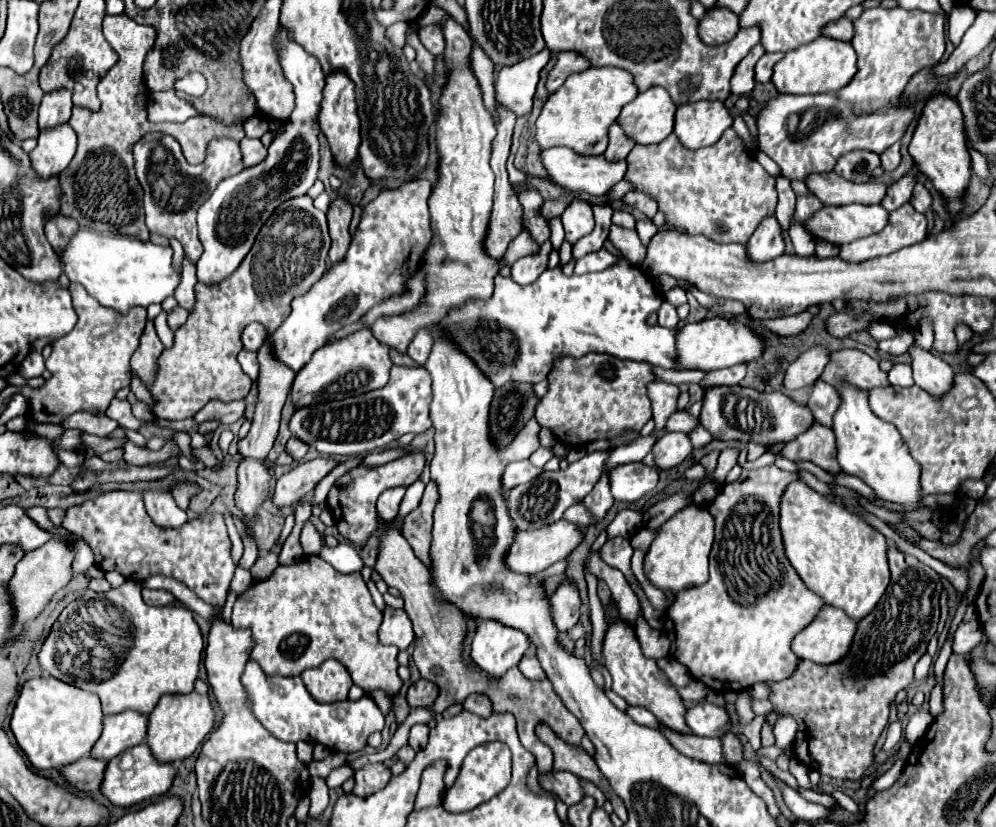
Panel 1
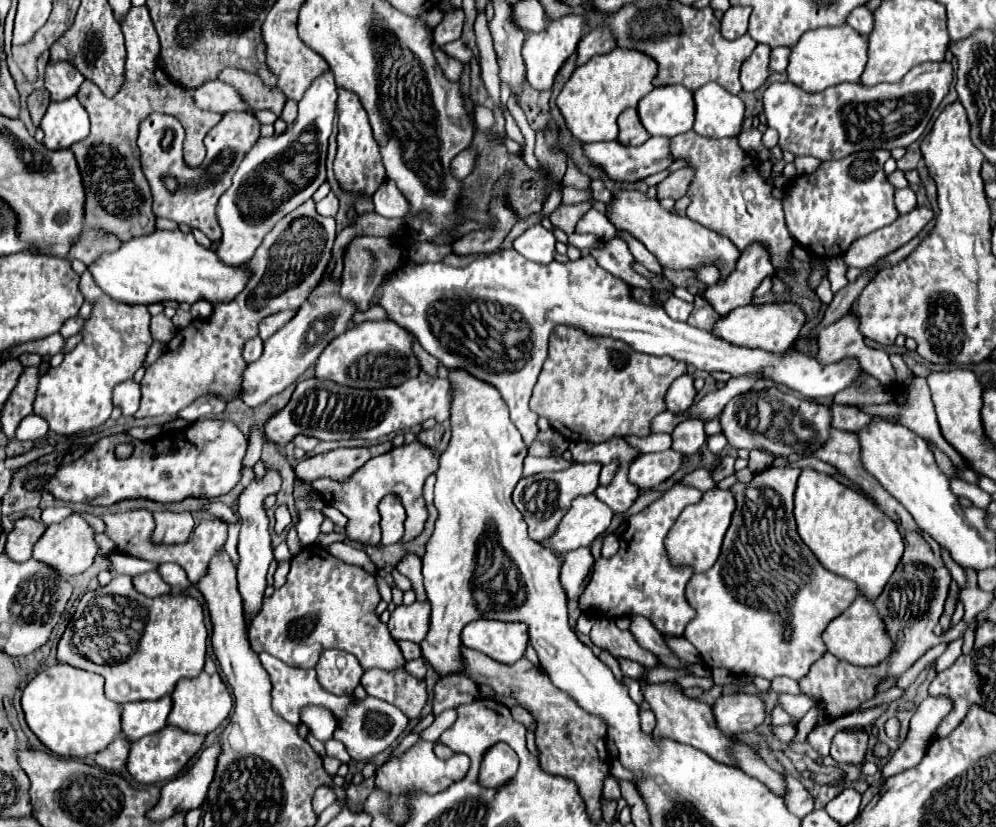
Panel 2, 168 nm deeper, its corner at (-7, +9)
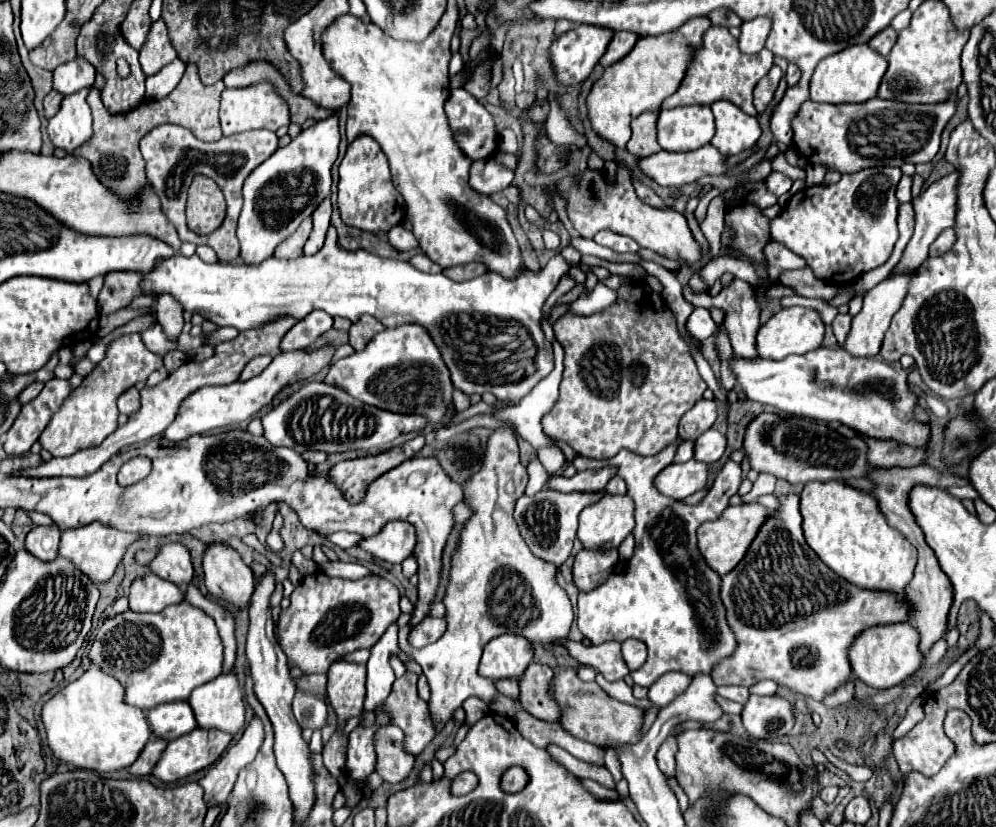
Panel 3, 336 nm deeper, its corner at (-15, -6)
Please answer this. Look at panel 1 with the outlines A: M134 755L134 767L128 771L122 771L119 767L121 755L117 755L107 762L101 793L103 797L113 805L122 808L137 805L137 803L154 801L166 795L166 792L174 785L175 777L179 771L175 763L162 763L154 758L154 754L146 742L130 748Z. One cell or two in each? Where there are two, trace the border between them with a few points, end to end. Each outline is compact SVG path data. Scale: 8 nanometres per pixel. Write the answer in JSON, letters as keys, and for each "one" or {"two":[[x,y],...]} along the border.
{"A":"one"}

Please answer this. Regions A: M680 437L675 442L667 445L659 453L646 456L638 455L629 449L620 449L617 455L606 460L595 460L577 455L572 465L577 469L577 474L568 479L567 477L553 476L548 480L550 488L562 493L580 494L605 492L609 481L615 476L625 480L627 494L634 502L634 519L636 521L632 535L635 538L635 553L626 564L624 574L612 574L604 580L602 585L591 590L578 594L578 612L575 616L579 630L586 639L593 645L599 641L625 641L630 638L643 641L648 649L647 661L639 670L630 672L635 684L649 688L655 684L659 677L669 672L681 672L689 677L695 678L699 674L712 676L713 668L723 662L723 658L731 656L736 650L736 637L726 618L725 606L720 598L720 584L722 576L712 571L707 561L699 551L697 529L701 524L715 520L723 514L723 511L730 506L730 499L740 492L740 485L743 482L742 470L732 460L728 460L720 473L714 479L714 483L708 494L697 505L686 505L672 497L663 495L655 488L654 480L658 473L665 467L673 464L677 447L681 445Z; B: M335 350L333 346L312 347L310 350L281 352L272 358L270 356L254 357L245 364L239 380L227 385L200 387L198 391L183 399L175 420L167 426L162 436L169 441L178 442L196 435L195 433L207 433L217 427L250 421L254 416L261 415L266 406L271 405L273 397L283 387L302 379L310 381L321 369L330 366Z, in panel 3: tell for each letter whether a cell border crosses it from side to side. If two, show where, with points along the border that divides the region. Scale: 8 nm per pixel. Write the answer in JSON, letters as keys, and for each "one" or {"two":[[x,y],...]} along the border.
{"A":{"two":[[577,472],[585,468],[611,465],[615,468],[617,475]]},"B":{"two":[[272,358],[264,369],[255,376],[244,381],[237,380]]}}

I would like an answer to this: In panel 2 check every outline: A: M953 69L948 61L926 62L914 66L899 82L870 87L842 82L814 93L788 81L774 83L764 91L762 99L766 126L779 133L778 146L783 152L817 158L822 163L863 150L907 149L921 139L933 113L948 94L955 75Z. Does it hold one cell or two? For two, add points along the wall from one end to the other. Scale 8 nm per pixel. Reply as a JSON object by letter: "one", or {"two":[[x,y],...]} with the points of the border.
{"A":"one"}

